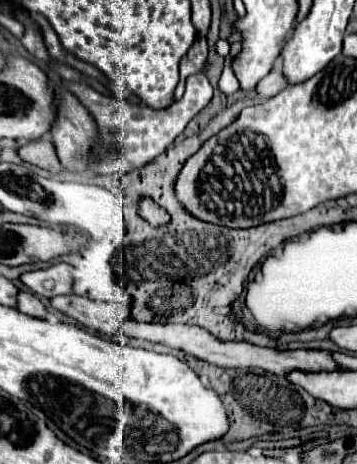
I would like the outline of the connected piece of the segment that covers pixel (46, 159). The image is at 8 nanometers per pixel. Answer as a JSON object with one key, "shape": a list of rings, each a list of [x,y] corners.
{"shape":[[[40,137],[36,141],[30,141],[18,149],[18,155],[22,161],[36,165],[40,169],[46,169],[50,173],[60,173],[60,159],[56,155],[56,149],[48,137]]]}

